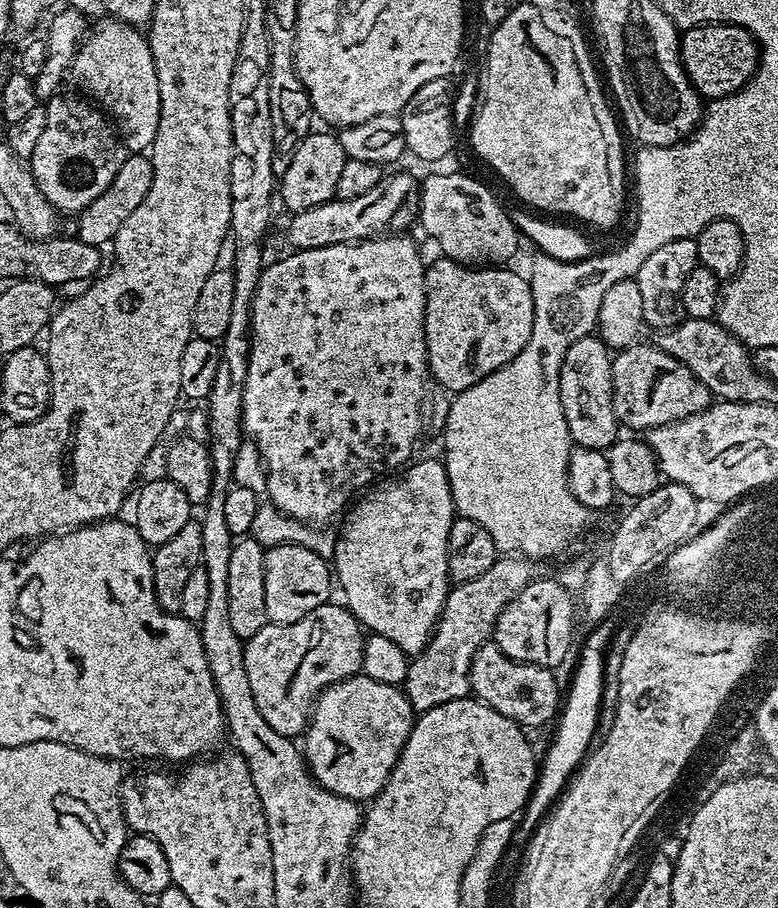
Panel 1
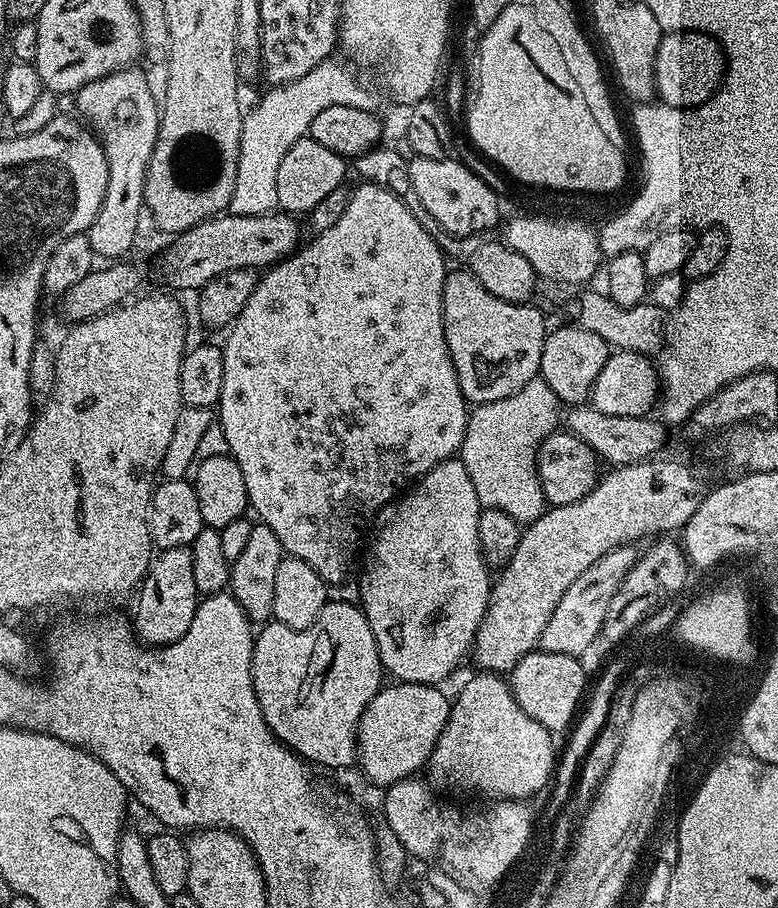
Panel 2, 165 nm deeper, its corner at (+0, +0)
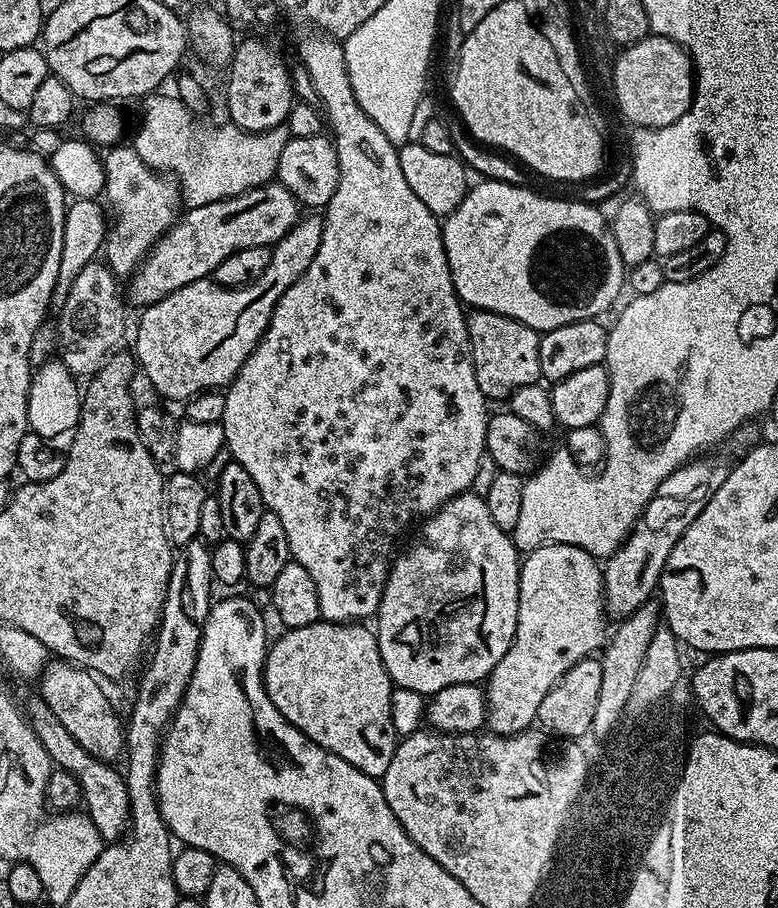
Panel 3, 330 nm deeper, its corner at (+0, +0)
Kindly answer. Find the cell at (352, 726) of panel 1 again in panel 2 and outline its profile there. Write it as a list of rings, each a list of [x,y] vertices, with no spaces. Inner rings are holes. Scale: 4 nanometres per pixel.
[[[392,682],[392,685],[381,687],[374,694],[372,701],[366,706],[366,710],[360,719],[360,726],[356,730],[356,747],[358,749],[358,768],[364,771],[364,776],[372,784],[387,786],[396,784],[399,780],[407,780],[415,777],[416,772],[425,767],[432,756],[434,746],[442,734],[442,730],[448,721],[450,707],[449,697],[440,693],[441,689],[434,684],[405,684]]]

